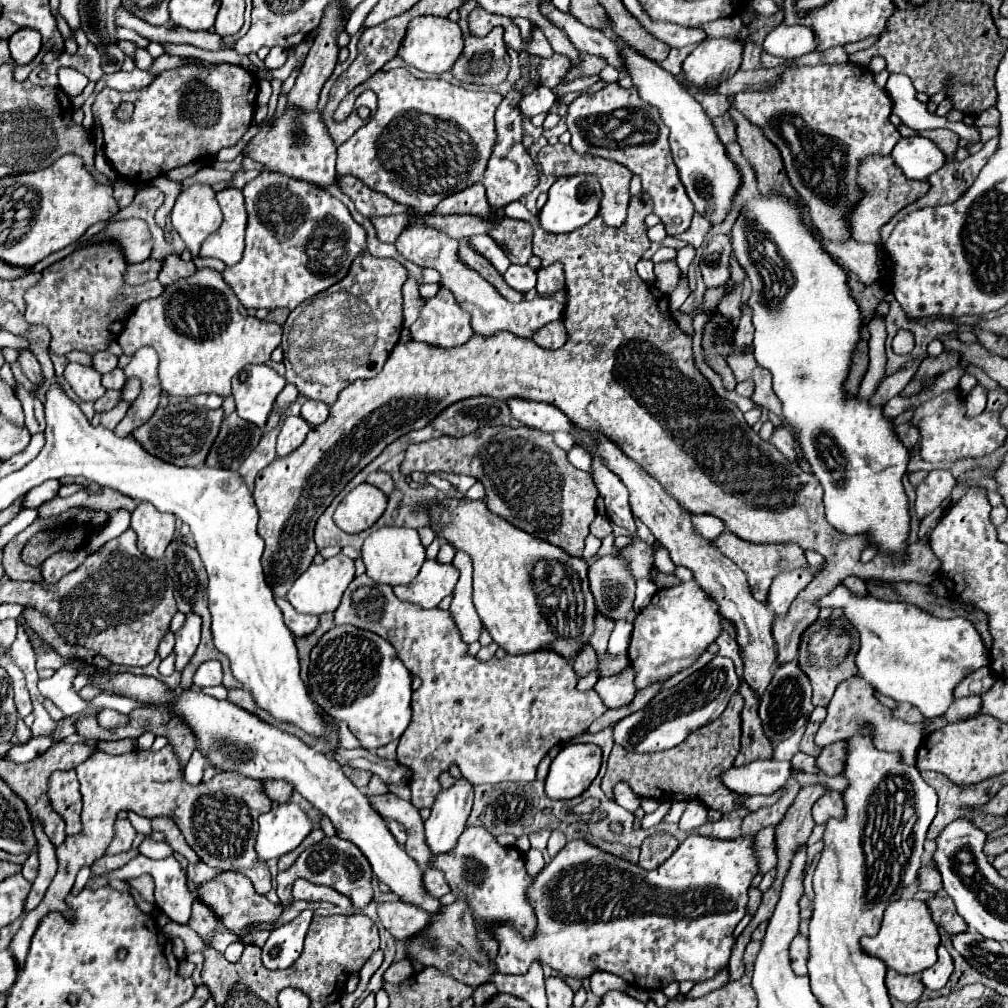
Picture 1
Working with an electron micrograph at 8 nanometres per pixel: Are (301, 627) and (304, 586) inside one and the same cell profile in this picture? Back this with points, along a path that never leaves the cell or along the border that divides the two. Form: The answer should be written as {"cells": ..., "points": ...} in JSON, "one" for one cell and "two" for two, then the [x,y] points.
{"cells":"two","points":[[286,598],[291,603],[291,606],[297,612],[300,612],[301,614],[310,614],[320,617]]}

